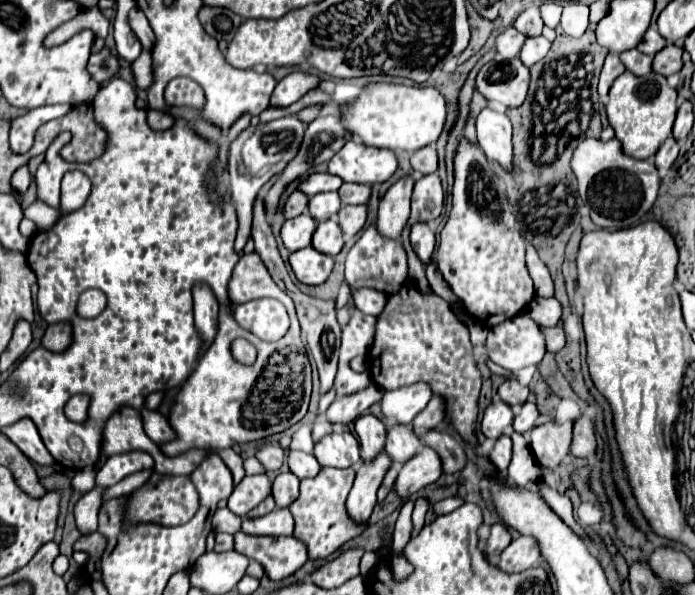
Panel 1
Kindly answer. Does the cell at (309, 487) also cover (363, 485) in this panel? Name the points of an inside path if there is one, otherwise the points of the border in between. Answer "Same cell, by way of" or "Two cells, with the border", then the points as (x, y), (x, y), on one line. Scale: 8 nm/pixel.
Two cells, with the border (356, 468), (355, 480), (352, 489), (350, 490), (346, 506), (348, 512), (350, 513), (350, 516), (355, 520), (355, 523), (368, 523)

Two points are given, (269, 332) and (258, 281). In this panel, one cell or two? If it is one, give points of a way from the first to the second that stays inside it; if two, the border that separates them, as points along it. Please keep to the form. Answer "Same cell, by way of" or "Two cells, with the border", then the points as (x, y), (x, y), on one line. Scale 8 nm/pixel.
Two cells, with the border (232, 308), (239, 307), (240, 304), (245, 304), (246, 302), (257, 300), (260, 298), (273, 298), (279, 300), (286, 307), (288, 314)

